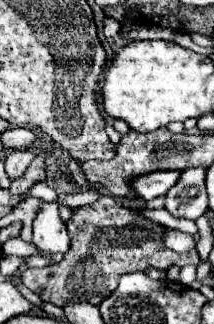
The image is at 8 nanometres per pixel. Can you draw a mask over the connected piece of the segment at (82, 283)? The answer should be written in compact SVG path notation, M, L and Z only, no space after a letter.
M101 196L97 202L73 210L73 218L67 222L67 230L69 230L69 236L71 236L71 248L63 256L63 260L59 264L47 266L47 268L27 268L23 272L23 286L33 290L35 294L39 294L41 300L51 302L51 304L55 304L59 308L63 308L69 302L87 302L87 304L99 306L105 298L109 298L117 290L119 276L123 276L127 272L137 272L137 270L145 272L147 268L167 270L173 264L181 266L183 258L187 258L187 256L197 256L195 250L189 252L189 254L171 252L163 244L165 226L143 218L141 214L127 208L121 200L117 200L113 196Z

